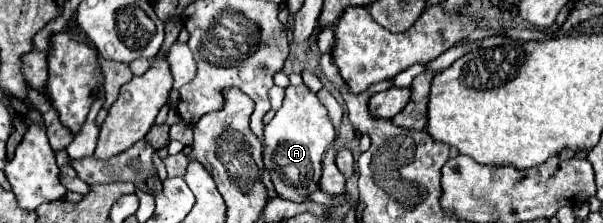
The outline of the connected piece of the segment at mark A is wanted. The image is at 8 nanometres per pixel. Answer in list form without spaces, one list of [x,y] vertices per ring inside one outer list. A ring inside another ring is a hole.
[[[304,84],[288,86],[282,108],[264,126],[264,164],[270,170],[276,194],[284,200],[304,202],[312,192],[316,192],[322,176],[322,156],[332,142],[334,126],[316,94]]]

